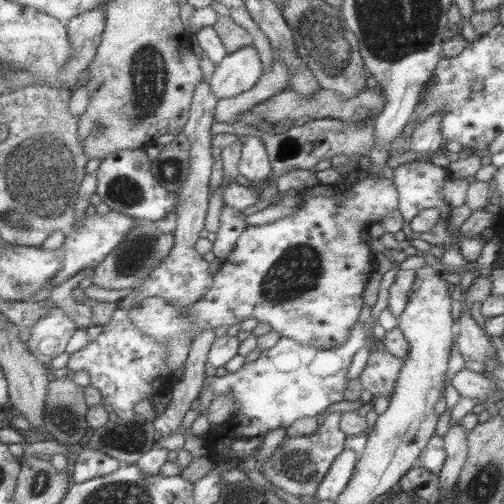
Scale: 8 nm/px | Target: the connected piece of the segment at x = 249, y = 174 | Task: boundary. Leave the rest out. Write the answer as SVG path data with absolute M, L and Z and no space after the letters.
M247 136L240 150L238 172L256 185L272 178L272 165L266 145L258 136Z

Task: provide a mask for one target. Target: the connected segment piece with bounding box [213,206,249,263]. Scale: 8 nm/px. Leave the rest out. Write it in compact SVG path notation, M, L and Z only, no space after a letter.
M230 206L221 209L217 238L213 243L213 252L218 260L222 263L226 260L248 226L247 216L242 211Z

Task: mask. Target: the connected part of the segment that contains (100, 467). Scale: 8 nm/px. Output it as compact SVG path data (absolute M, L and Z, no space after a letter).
M84 446L76 458L73 474L75 483L87 482L95 476L107 475L114 472L122 463L116 458L100 450Z

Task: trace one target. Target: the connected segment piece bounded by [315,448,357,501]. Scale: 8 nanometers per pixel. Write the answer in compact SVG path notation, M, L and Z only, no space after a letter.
M344 448L336 460L332 462L330 470L324 475L319 485L315 500L336 500L348 486L352 474L354 474L357 454L354 450Z

